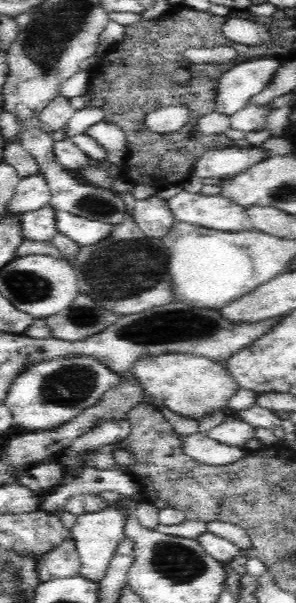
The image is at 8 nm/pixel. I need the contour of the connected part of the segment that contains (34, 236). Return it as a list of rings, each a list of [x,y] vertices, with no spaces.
[[[52,206],[24,214],[20,218],[19,227],[23,242],[52,242],[58,234],[53,221]]]

